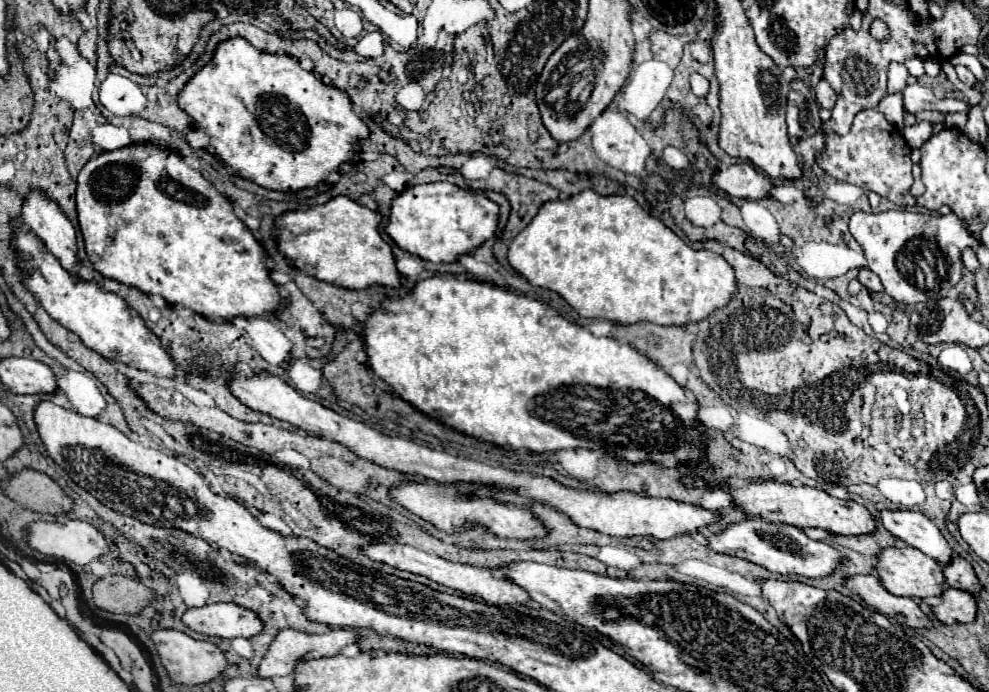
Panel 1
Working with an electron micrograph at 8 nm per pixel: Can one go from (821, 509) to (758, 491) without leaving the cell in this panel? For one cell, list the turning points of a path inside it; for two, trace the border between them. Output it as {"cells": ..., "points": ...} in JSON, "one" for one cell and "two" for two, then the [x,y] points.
{"cells":"one","points":[[790,497]]}

